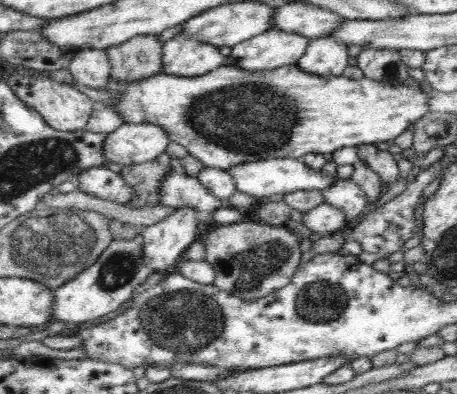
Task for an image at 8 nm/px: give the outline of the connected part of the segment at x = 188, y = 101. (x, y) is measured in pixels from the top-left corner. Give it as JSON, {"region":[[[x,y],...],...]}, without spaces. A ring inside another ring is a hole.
{"region":[[[297,64],[277,67],[277,69],[263,71],[245,71],[238,67],[221,66],[209,73],[203,75],[196,75],[193,77],[181,77],[169,74],[158,74],[135,80],[132,82],[119,82],[119,80],[113,80],[106,85],[107,91],[117,91],[119,93],[118,103],[110,105],[113,109],[118,109],[119,115],[122,117],[123,123],[152,123],[158,125],[161,129],[167,132],[170,141],[175,141],[179,145],[183,145],[187,149],[188,153],[194,155],[201,163],[204,163],[207,167],[221,168],[228,170],[229,167],[239,165],[242,163],[249,163],[257,160],[266,160],[271,157],[277,158],[293,158],[299,159],[307,153],[333,153],[342,147],[361,146],[365,144],[373,144],[379,141],[389,141],[389,139],[395,139],[398,135],[405,132],[406,129],[420,120],[428,113],[428,94],[426,95],[419,82],[415,82],[411,77],[399,85],[399,87],[393,87],[392,85],[383,85],[380,81],[373,81],[372,79],[349,79],[339,75],[337,77],[321,77],[320,75],[311,75],[311,73],[305,73]]]}

